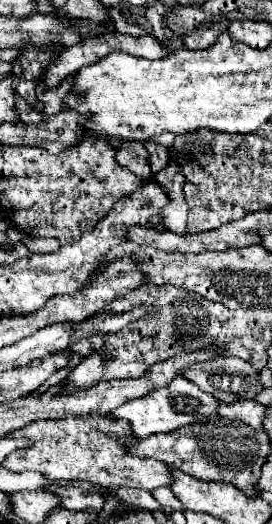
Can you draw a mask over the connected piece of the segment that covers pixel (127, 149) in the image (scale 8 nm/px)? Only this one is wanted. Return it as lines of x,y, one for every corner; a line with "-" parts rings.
125,141
123,145
117,147
115,161
119,167
129,169
143,181
143,171
145,171
145,165
149,163
149,151
141,141

